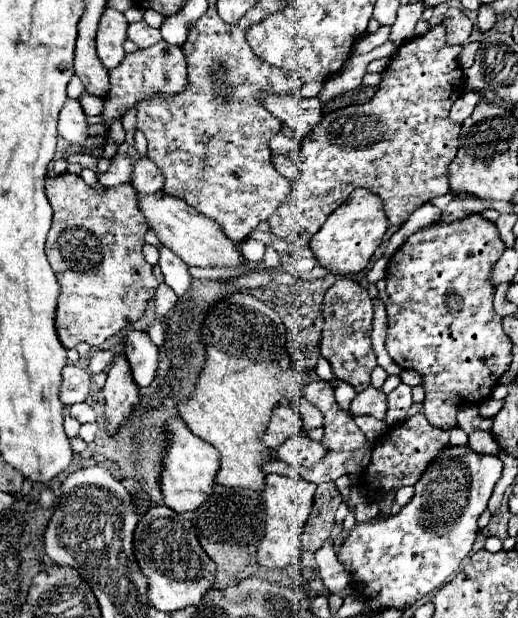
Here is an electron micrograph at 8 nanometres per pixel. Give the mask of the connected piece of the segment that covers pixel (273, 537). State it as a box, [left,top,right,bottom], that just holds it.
[256,475,316,569]

